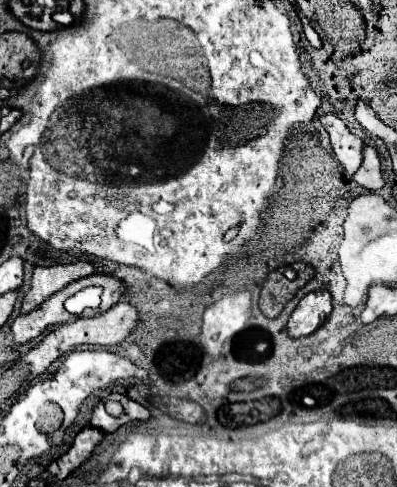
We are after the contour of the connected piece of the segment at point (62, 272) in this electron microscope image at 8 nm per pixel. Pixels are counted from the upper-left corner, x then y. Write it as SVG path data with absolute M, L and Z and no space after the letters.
M77 261L71 265L35 267L33 279L31 279L31 289L23 297L21 313L31 313L35 307L39 307L55 291L67 287L69 283L73 283L77 279L91 275L91 273L95 273L95 267L89 261Z

